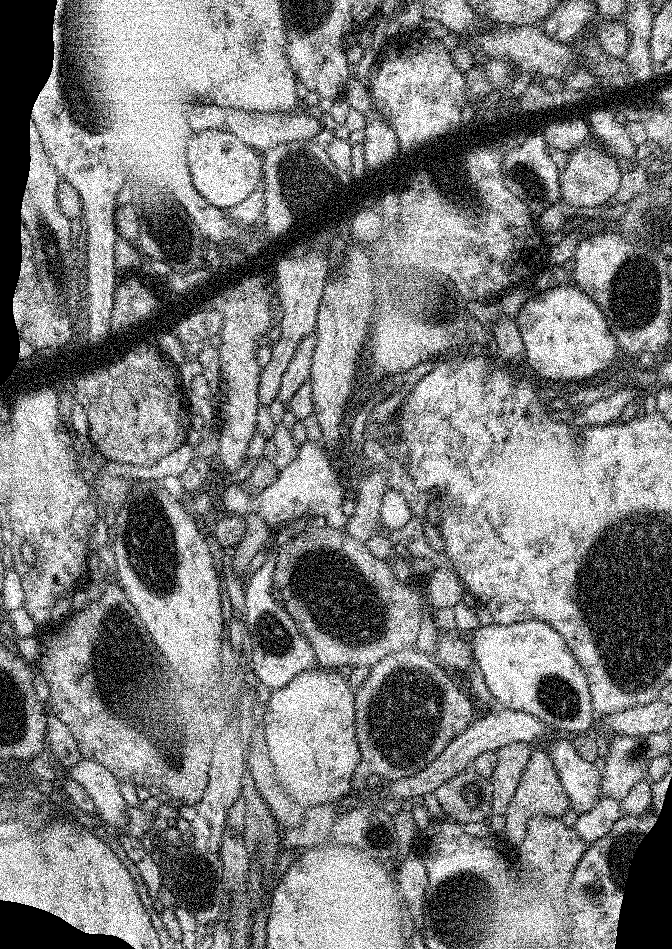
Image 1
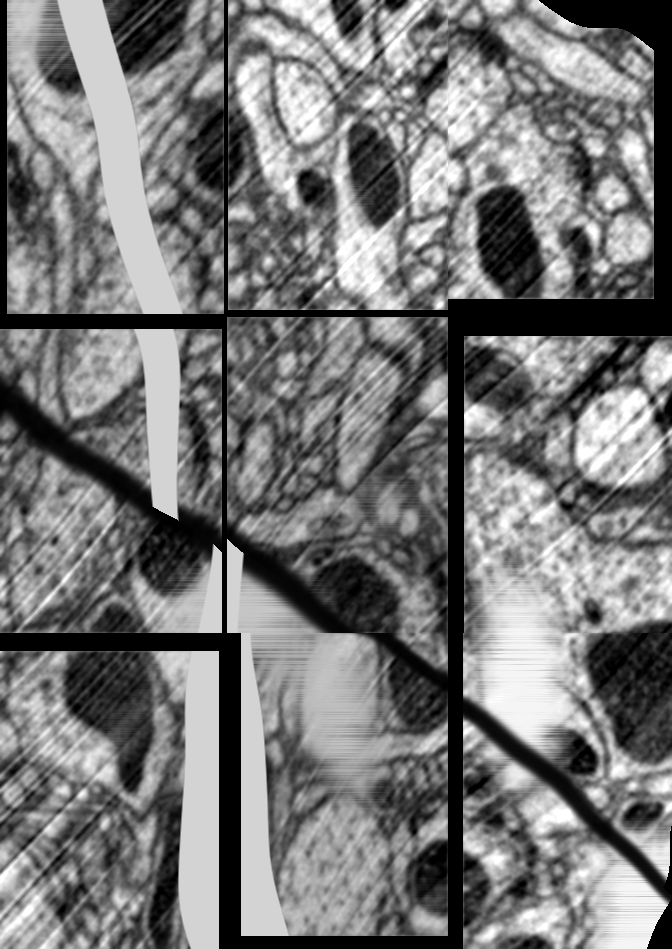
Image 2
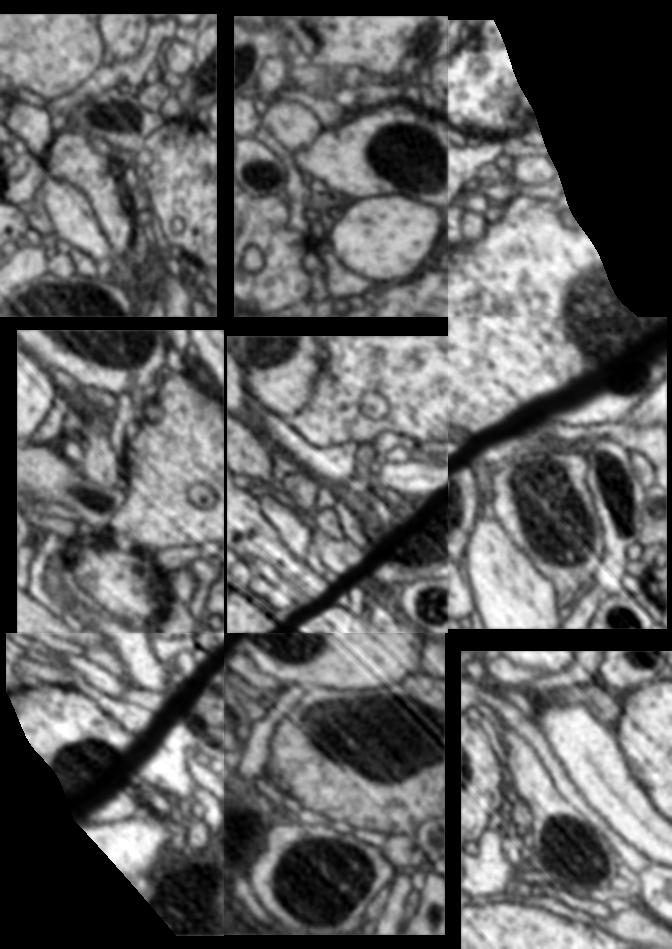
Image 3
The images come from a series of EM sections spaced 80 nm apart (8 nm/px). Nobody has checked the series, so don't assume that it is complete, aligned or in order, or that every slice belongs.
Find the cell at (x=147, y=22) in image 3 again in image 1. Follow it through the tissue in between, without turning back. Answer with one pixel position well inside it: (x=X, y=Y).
(x=571, y=15)

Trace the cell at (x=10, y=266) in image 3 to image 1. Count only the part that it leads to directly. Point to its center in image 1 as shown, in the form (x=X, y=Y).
(x=261, y=133)

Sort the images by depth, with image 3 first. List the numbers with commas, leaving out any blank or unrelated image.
3, 1, 2

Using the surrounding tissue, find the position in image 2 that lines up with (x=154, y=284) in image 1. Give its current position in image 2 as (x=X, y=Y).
(x=191, y=240)

